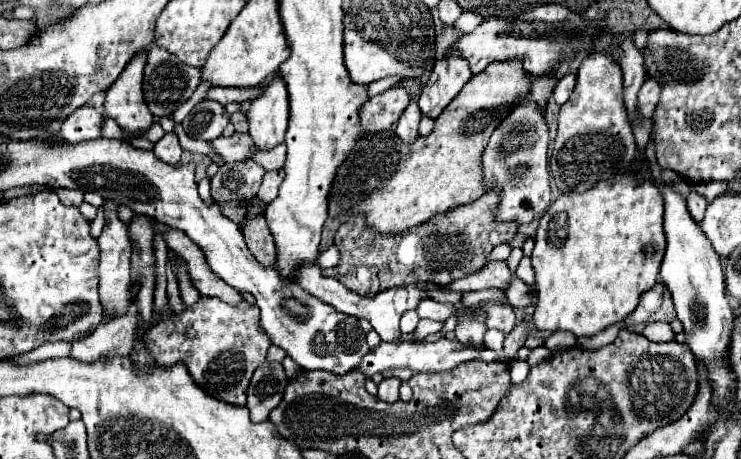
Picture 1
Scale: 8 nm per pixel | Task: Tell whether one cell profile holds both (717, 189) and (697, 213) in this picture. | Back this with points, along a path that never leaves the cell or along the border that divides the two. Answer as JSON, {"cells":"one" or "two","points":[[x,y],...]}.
{"cells":"two","points":[[696,185],[696,191],[701,196],[704,196],[704,198],[708,202],[708,205]]}

